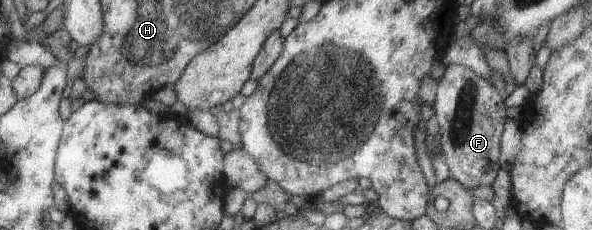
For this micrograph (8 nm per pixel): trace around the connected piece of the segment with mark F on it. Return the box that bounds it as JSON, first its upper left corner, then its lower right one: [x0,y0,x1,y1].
[433,64,511,190]

